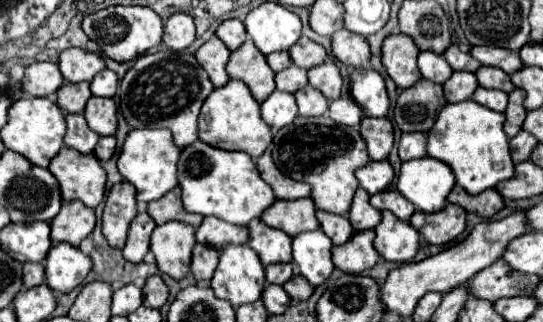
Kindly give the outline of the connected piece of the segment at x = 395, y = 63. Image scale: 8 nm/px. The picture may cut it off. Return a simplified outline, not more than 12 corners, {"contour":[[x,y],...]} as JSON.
{"contour":[[409,36],[385,38],[381,62],[399,90],[421,80]]}

